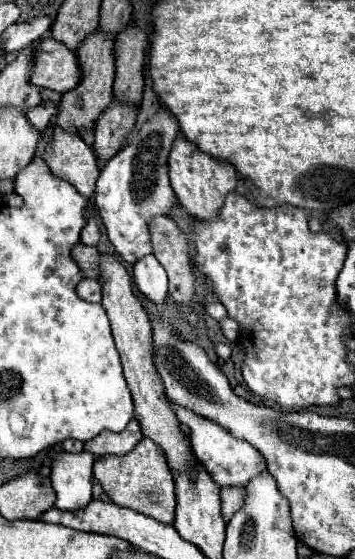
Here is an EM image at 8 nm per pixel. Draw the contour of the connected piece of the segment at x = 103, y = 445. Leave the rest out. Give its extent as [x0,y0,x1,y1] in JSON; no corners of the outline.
[84,420,142,456]

